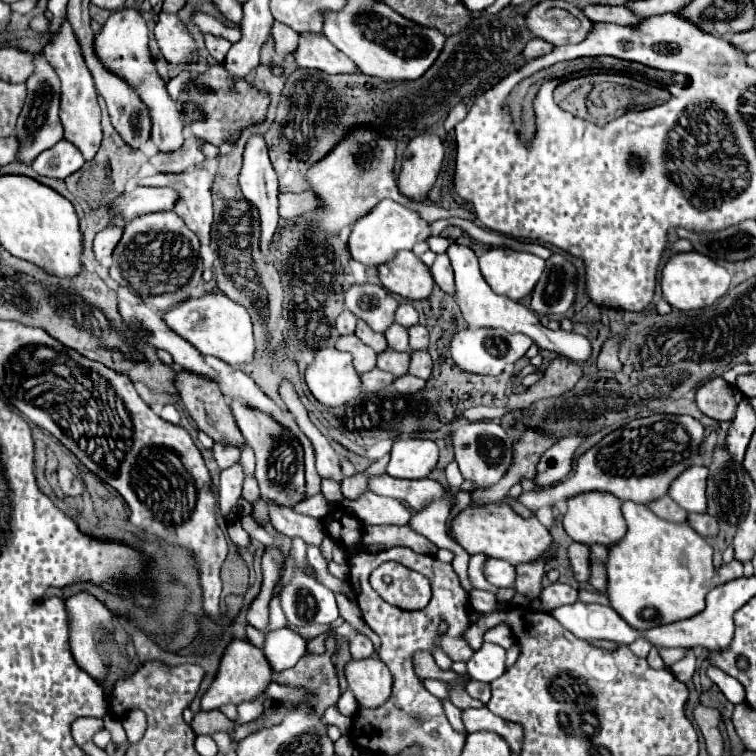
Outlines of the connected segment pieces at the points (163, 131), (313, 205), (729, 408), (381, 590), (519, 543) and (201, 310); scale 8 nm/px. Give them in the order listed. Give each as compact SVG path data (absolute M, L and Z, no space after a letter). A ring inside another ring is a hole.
M121 9L111 13L107 23L95 35L93 49L101 65L105 65L105 69L109 69L113 75L125 79L127 85L133 85L141 101L145 101L149 109L149 117L153 121L151 139L159 147L159 151L175 151L183 145L183 123L177 115L177 103L173 103L173 99L167 93L167 81L157 73L155 61L147 45L147 35L149 31L141 13L135 9Z
M311 191L303 193L279 193L279 215L291 219L303 213L313 213L317 209L317 197Z
M715 377L699 387L697 407L711 419L731 421L737 411L735 389L723 377Z
M387 561L379 569L375 569L369 581L371 587L387 603L399 609L423 609L431 599L431 587L427 577L395 561ZM385 577L391 577L391 583L385 583Z
M483 505L483 507L467 507L451 521L449 537L457 541L469 555L485 553L487 557L505 559L511 565L535 561L539 557L547 557L547 549L553 541L547 527L543 527L535 517L523 519L511 507L501 505Z
M213 291L207 293L205 297L183 301L181 305L163 313L163 319L169 325L169 329L173 329L179 337L189 341L203 355L217 357L233 367L251 363L255 359L255 337L251 317L243 305L231 301L223 293Z

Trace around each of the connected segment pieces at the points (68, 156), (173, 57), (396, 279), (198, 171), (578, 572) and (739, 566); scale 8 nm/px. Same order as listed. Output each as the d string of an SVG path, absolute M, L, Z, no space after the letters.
M61 139L57 145L53 145L53 149L47 149L45 153L41 153L33 161L31 167L39 175L65 179L67 175L81 169L83 163L85 163L85 159L81 157L81 151L75 145L69 145L69 141Z
M159 13L159 21L155 25L155 39L159 43L159 49L163 57L171 63L185 63L185 61L197 61L191 35L183 27L183 23L177 19L177 15Z
M401 251L391 263L379 265L379 279L385 289L411 301L427 299L435 287L429 267L413 251Z
M197 165L193 171L183 173L157 173L139 181L149 187L169 187L175 189L181 201L177 201L175 213L185 221L185 225L199 237L201 243L209 243L209 229L213 221L211 207L211 183L213 173Z
M573 543L569 547L569 561L575 573L575 579L579 583L587 583L589 581L589 569L591 569L591 561L589 561L589 547L581 545L581 543Z
M733 559L731 563L723 563L721 569L717 571L719 583L727 583L727 581L733 581L733 579L739 579L739 577L743 577L743 563L739 563L737 559Z

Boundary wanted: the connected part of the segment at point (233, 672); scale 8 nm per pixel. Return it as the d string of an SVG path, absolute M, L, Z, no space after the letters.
M235 639L229 643L229 647L221 659L217 679L213 681L213 685L209 687L209 691L201 699L201 709L213 711L213 709L219 709L221 705L227 705L227 703L257 701L265 695L265 687L269 687L271 681L273 681L273 669L269 665L269 661L265 661L265 653L261 653L261 649L253 647L249 641Z

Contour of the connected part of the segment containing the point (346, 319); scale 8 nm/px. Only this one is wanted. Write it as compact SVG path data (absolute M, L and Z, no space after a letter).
M347 309L337 317L337 323L335 323L335 327L337 327L337 331L341 335L355 333L355 325L357 325L357 317L351 311L347 311Z

